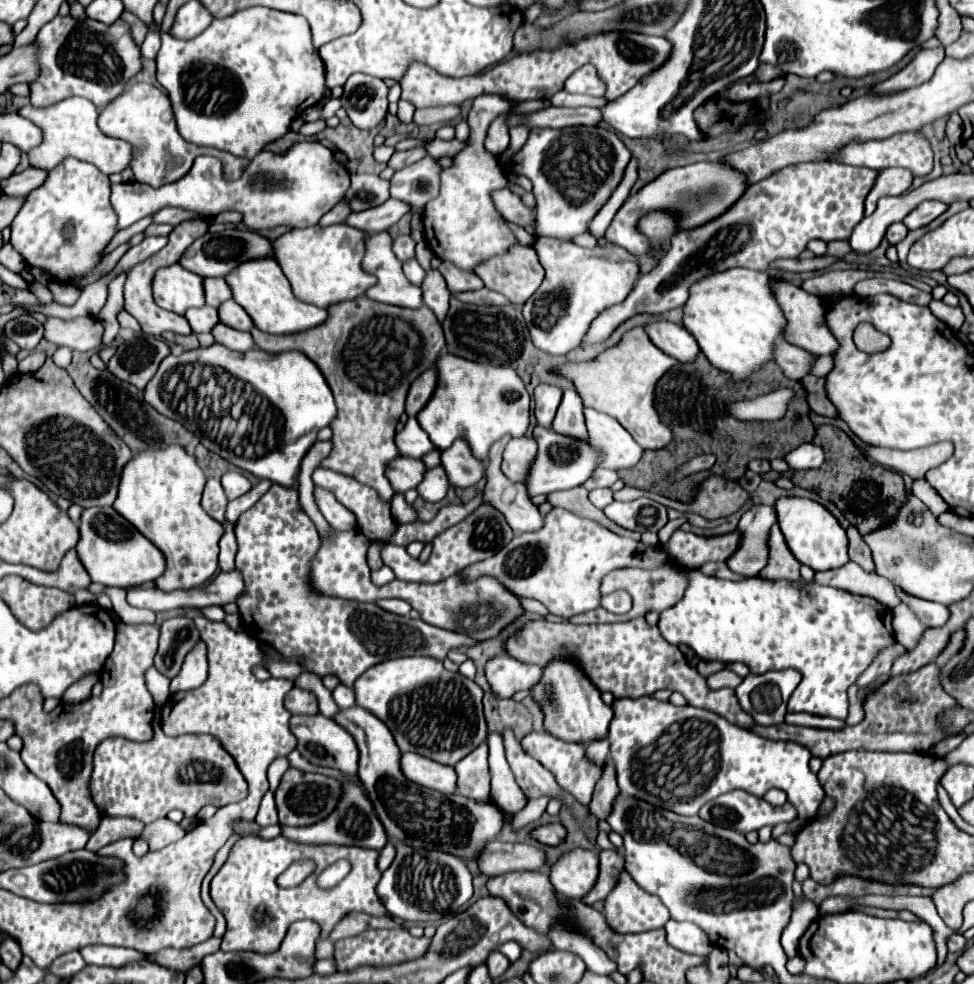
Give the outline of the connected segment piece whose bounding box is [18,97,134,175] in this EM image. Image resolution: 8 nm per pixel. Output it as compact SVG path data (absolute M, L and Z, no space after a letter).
M70 97L66 101L60 101L56 105L50 105L48 109L36 109L32 105L26 105L18 111L22 117L30 119L34 125L38 125L44 131L44 141L36 149L28 153L30 165L36 165L40 169L54 169L64 161L66 157L76 157L80 161L96 165L102 173L112 175L112 173L122 173L128 169L134 161L134 147L128 141L122 139L112 139L106 137L98 125L98 111L92 105L92 101L82 99L82 97Z

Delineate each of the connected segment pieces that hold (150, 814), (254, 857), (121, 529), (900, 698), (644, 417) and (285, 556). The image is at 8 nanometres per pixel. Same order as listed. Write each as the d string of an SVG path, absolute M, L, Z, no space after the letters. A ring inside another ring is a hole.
M159 723L153 730L152 739L144 743L112 737L96 747L88 789L100 815L132 817L150 825L152 821L166 817L172 809L180 809L184 817L196 817L196 813L208 803L222 807L246 797L248 785L238 771L236 761L216 737L168 737Z
M284 835L276 839L250 837L240 839L232 851L228 861L216 873L210 885L210 895L214 903L226 917L228 929L221 941L222 951L253 951L256 953L272 953L280 947L280 941L286 935L286 929L292 921L310 919L322 927L322 937L328 937L332 929L340 923L340 919L352 911L362 911L374 917L390 917L386 907L380 903L376 895L376 885L380 881L380 869L376 865L380 851L364 849L356 846L318 845L316 849L308 849L308 845L296 845ZM340 857L350 859L352 871L332 889L322 891L314 885L316 875L338 861ZM302 859L314 859L316 869L310 877L306 877L300 886L284 889L276 883L278 875L284 873L292 863Z
M112 507L84 509L76 551L90 579L106 587L134 587L148 581L156 581L166 569L162 551Z
M936 663L926 665L920 673L912 673L912 677L892 677L866 697L866 719L854 727L844 727L842 731L814 729L814 727L798 727L798 725L754 725L750 731L780 741L796 741L804 745L814 757L826 759L830 755L852 751L852 749L868 749L868 751L908 751L908 753L926 753L936 741L936 713L940 709L950 709L950 705L958 705L950 695L944 693L940 685L940 669Z
M642 327L628 331L622 341L598 355L592 363L568 363L560 367L560 373L574 381L586 407L602 411L624 425L636 437L642 449L664 449L672 439L672 429L662 421L656 409L656 385L678 361L660 351Z
M274 483L260 497L260 501L254 507L250 507L246 513L240 515L240 521L236 523L234 533L236 533L236 541L238 541L236 567L242 571L242 577L244 577L246 589L248 589L248 593L244 593L244 597L240 597L240 601L238 601L246 633L262 643L270 643L284 657L304 655L306 661L302 665L306 669L312 669L318 677L332 673L332 675L338 675L340 683L352 687L354 681L366 669L390 659L392 655L394 657L432 655L434 659L444 659L450 649L476 643L476 641L470 641L466 635L432 627L432 625L424 623L422 619L412 619L410 615L402 617L402 615L388 613L388 611L380 609L376 603L340 601L336 597L316 597L316 593L310 593L308 561L312 561L316 549L320 547L320 543L318 543L320 537L318 537L316 525L310 521L310 517L300 511L296 489L284 489Z

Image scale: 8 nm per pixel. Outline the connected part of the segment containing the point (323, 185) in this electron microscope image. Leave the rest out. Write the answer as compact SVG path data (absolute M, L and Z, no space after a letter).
M305 140L292 145L282 155L260 151L236 181L228 181L224 177L220 159L200 155L194 159L192 169L182 179L158 189L138 181L112 185L112 207L118 215L118 229L130 227L138 219L152 215L160 205L182 207L204 217L216 217L228 209L240 211L244 215L242 223L256 231L276 225L310 227L316 225L318 219L336 203L340 203L348 185L350 173L344 165L334 161L334 153L315 140Z

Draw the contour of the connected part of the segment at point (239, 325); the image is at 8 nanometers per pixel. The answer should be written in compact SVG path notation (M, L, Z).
M224 301L218 307L218 313L220 313L220 321L224 325L230 325L230 327L234 327L238 331L250 331L254 327L250 315L236 301Z

